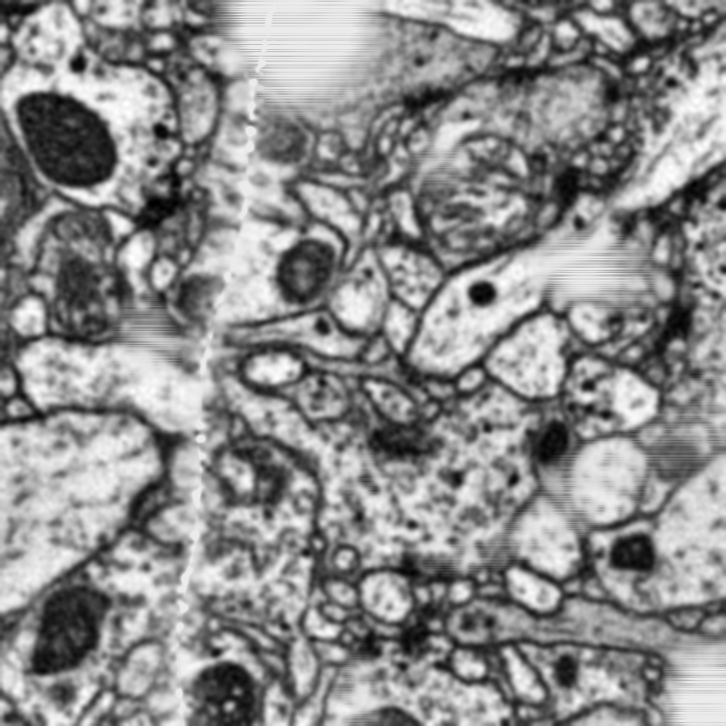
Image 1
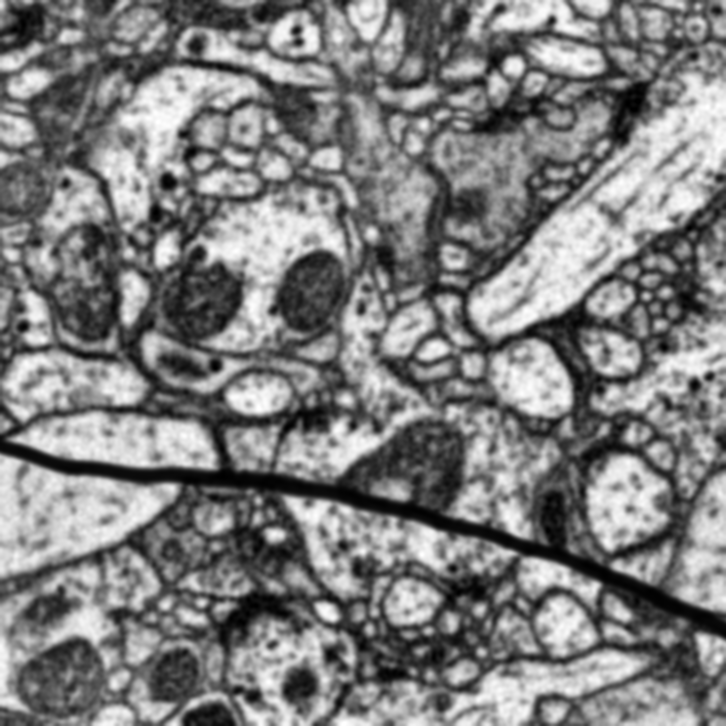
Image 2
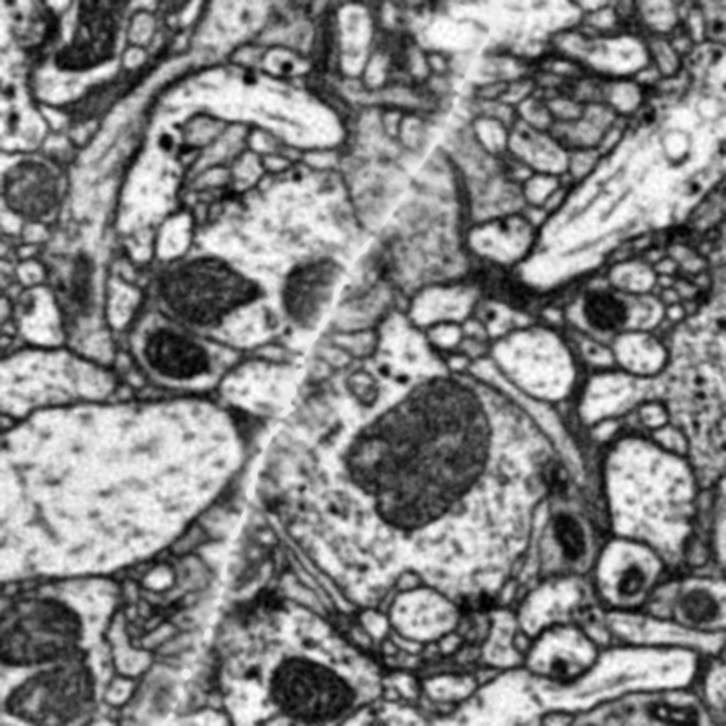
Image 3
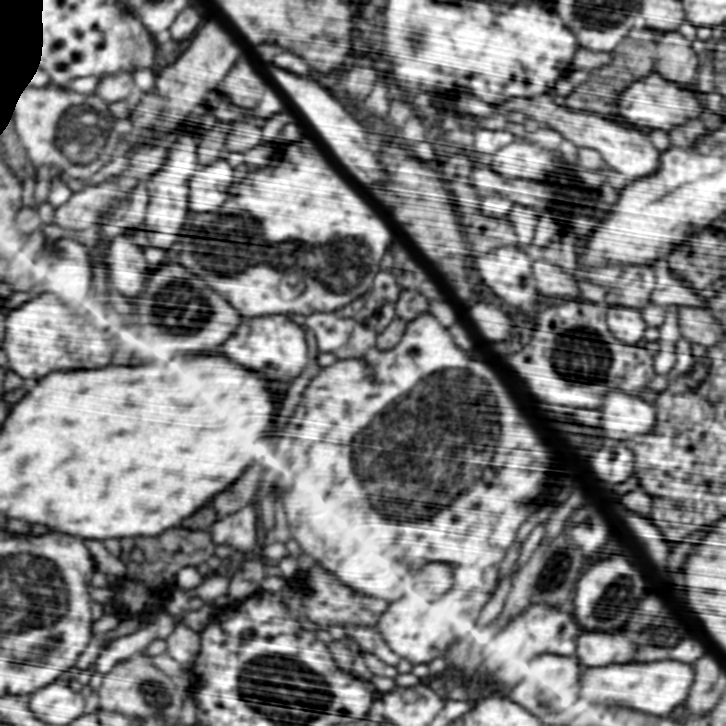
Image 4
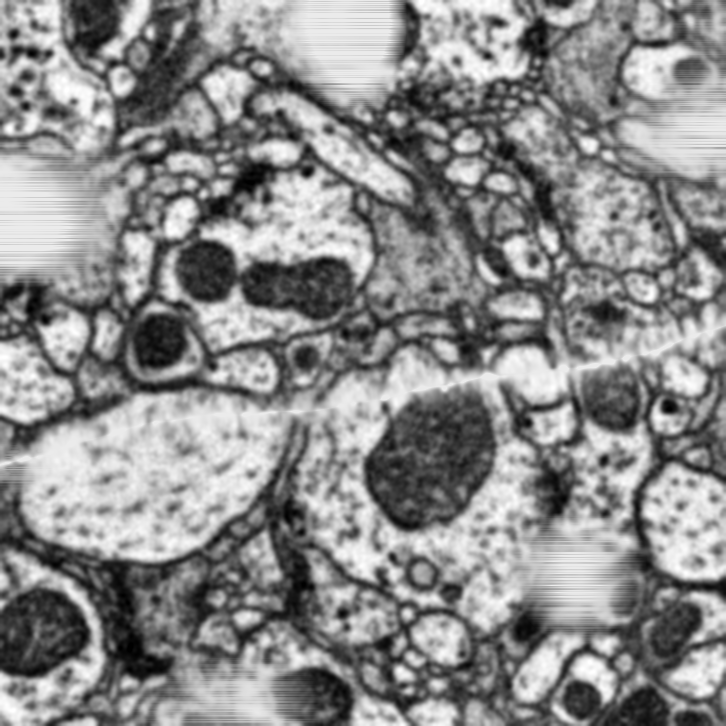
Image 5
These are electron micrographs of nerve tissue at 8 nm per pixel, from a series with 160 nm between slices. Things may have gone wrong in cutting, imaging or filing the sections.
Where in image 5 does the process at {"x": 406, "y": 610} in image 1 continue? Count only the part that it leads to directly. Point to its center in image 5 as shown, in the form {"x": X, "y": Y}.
{"x": 444, "y": 639}

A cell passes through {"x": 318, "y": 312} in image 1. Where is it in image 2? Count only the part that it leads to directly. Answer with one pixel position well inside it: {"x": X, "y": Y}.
{"x": 413, "y": 323}

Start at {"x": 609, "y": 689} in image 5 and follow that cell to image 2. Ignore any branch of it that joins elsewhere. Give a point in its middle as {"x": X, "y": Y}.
{"x": 563, "y": 626}

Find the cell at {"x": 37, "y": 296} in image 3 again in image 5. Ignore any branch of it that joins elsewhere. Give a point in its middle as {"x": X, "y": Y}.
{"x": 65, "y": 330}

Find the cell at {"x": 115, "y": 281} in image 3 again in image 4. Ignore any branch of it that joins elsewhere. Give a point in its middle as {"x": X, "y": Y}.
{"x": 126, "y": 264}

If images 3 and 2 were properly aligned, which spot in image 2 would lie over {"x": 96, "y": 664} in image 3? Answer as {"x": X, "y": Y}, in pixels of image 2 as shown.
{"x": 101, "y": 648}

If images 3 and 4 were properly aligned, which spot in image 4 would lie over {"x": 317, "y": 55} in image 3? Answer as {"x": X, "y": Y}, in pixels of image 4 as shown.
{"x": 338, "y": 50}

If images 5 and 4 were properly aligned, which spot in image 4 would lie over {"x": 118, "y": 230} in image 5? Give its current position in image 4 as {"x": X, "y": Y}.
{"x": 150, "y": 189}

